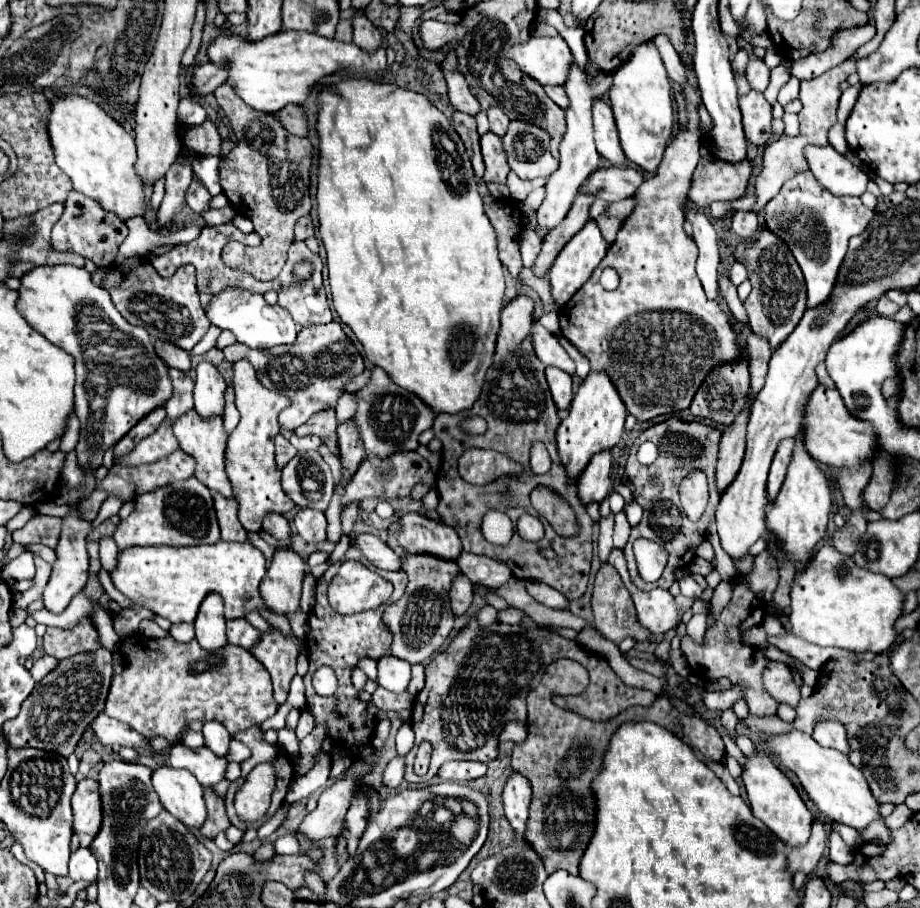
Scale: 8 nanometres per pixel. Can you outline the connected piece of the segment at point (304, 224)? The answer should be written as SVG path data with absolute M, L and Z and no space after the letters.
M303 216L301 220L297 220L295 224L295 240L307 240L313 236L313 224L309 216Z

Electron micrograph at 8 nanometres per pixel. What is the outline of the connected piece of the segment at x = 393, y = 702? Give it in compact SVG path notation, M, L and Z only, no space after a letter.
M379 686L379 688L373 692L371 702L373 702L377 708L381 708L381 710L403 710L403 708L411 708L413 698L411 698L409 690L405 690L405 692L401 692L401 694L393 694L393 692L389 692L389 690L385 690L385 688Z

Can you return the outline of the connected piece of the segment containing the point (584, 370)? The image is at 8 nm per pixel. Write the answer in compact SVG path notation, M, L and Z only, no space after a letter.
M559 334L557 338L559 338L561 346L567 350L567 354L575 360L575 364L577 364L577 374L579 374L581 378L585 378L585 376L589 374L589 370L591 370L589 360L587 360L587 358L585 358L585 356L583 356L583 354L581 354L581 352L579 352L579 350L577 350L577 348L575 348L575 346L565 338L565 336L561 336L561 334Z

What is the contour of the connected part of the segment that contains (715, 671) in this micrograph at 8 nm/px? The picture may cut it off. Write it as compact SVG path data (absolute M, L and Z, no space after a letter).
M737 584L733 588L733 596L729 600L729 604L721 610L721 614L717 616L717 620L713 622L713 626L707 630L707 644L705 646L695 646L693 640L685 640L685 636L681 638L681 650L687 656L689 668L693 674L699 674L703 678L711 678L717 680L721 676L727 676L733 684L743 684L745 686L745 702L749 704L749 712L757 714L757 716L765 716L765 714L775 714L777 712L777 700L773 700L769 696L769 692L765 692L765 686L761 684L761 676L765 670L765 664L769 664L769 658L755 658L757 648L743 644L741 636L753 628L759 626L765 618L765 602L749 590L747 584Z

